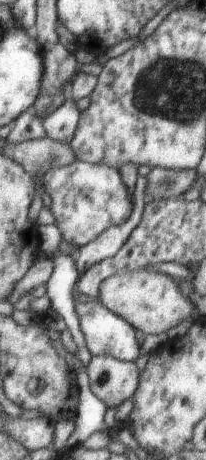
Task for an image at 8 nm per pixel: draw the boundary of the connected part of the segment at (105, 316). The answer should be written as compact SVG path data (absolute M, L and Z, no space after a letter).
M99 300L76 304L85 345L92 356L109 355L119 361L134 361L141 353L135 330L119 315L113 315Z

